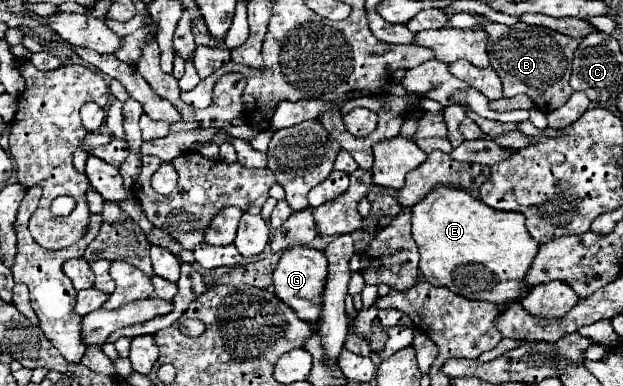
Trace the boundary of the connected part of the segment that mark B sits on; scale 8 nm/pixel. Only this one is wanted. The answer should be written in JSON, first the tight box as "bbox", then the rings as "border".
{"bbox":[482,20,580,112],"border":[[[484,20],[482,28],[488,34],[486,52],[490,58],[490,66],[498,72],[502,80],[504,98],[526,94],[528,98],[532,98],[534,106],[542,112],[552,112],[568,102],[568,98],[572,96],[572,88],[568,84],[572,74],[570,66],[574,50],[580,46],[580,40],[568,38],[560,32],[542,26],[530,26],[524,22],[518,22],[514,26],[504,26]]]}

